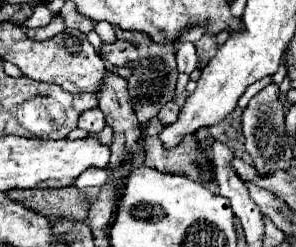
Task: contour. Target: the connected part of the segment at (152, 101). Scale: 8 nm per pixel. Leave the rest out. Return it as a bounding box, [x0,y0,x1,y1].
[115,28,179,124]

